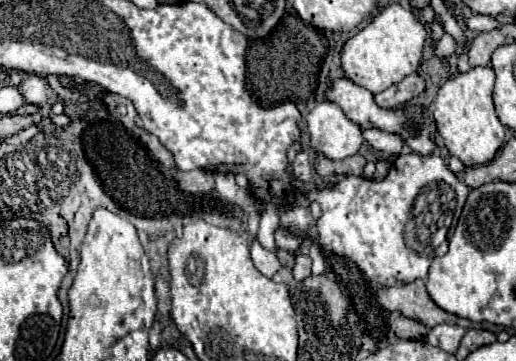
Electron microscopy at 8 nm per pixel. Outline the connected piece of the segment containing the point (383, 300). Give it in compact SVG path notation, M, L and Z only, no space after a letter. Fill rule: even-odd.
M414 280L410 284L402 286L390 286L390 288L378 288L376 290L376 302L382 310L394 312L398 310L406 318L414 318L422 322L426 328L434 328L438 324L458 324L462 328L480 328L478 324L464 320L460 316L454 316L430 298L424 280Z

